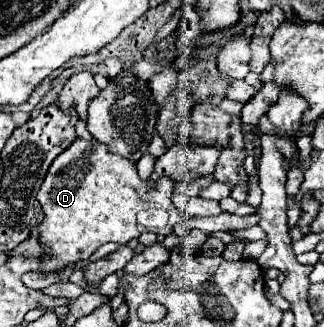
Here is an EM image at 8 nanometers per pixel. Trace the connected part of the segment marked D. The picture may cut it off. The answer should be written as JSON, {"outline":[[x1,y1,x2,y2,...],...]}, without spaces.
{"outline":[[77,137,51,163,37,193,37,201,45,213,39,225,39,241,51,249,51,261,47,261,41,271,49,273,69,263,85,261,103,243,115,241,125,245,143,231,167,235,169,225,183,221,171,201,173,185,169,177,159,177,157,183,151,179,143,181,137,173,137,163,111,153,107,145,95,139,87,141]]}

